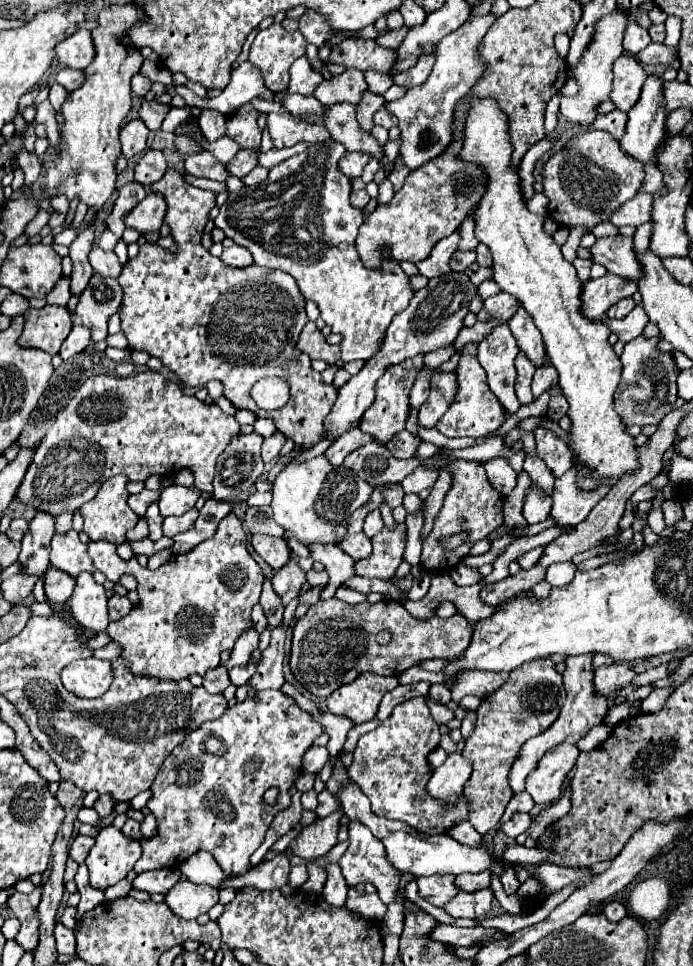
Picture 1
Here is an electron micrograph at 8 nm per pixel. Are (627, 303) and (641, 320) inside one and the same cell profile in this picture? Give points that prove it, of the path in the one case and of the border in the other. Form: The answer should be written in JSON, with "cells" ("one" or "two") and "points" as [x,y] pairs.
{"cells":"two","points":[[605,316],[612,319],[625,318],[625,316],[628,316],[633,311],[633,308],[635,308],[636,305]]}

